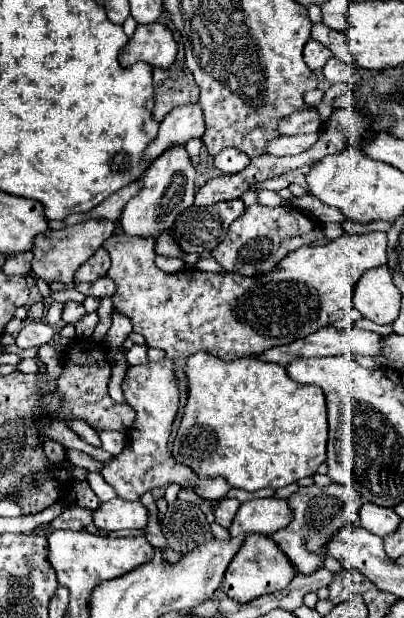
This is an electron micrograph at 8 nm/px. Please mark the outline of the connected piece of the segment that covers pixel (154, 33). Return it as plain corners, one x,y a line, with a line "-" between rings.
139,24
133,38
119,54
119,64
123,68
133,66
135,62
145,62
151,68
169,68
177,56
177,42
167,26

